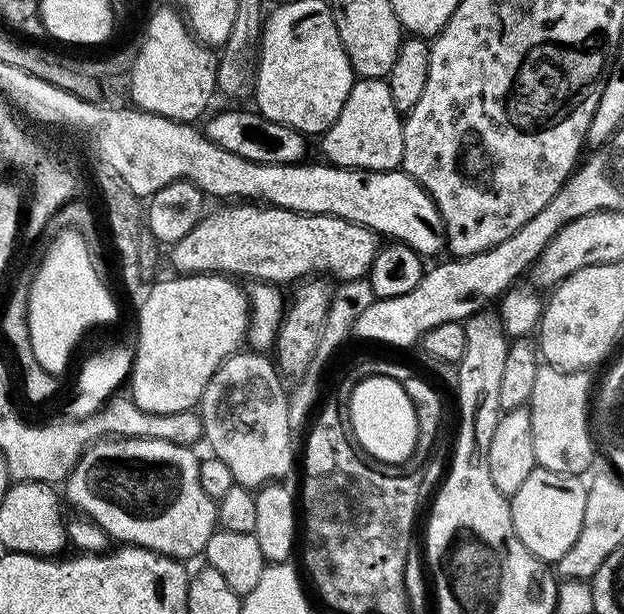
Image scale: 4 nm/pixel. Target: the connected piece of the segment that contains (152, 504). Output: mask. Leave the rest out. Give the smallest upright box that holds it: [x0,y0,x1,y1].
[62,438,218,562]

